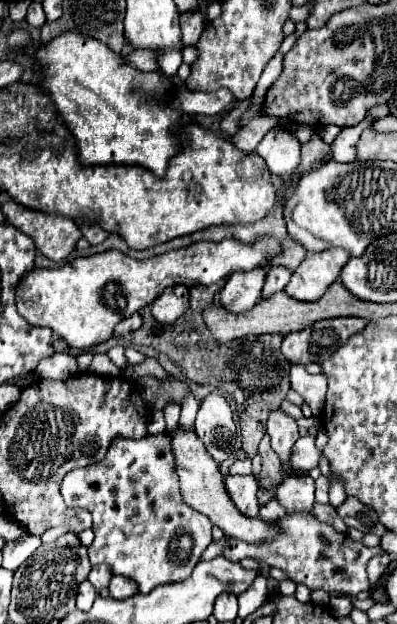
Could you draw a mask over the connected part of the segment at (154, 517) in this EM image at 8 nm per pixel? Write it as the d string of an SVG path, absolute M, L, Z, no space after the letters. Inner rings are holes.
M166 433L146 435L138 441L124 437L112 441L102 461L70 471L60 491L68 507L82 507L94 519L96 537L88 547L92 567L108 565L114 575L136 581L142 595L158 585L188 579L212 541L212 523L180 497L172 445ZM178 535L190 535L192 539L188 557L176 557Z

